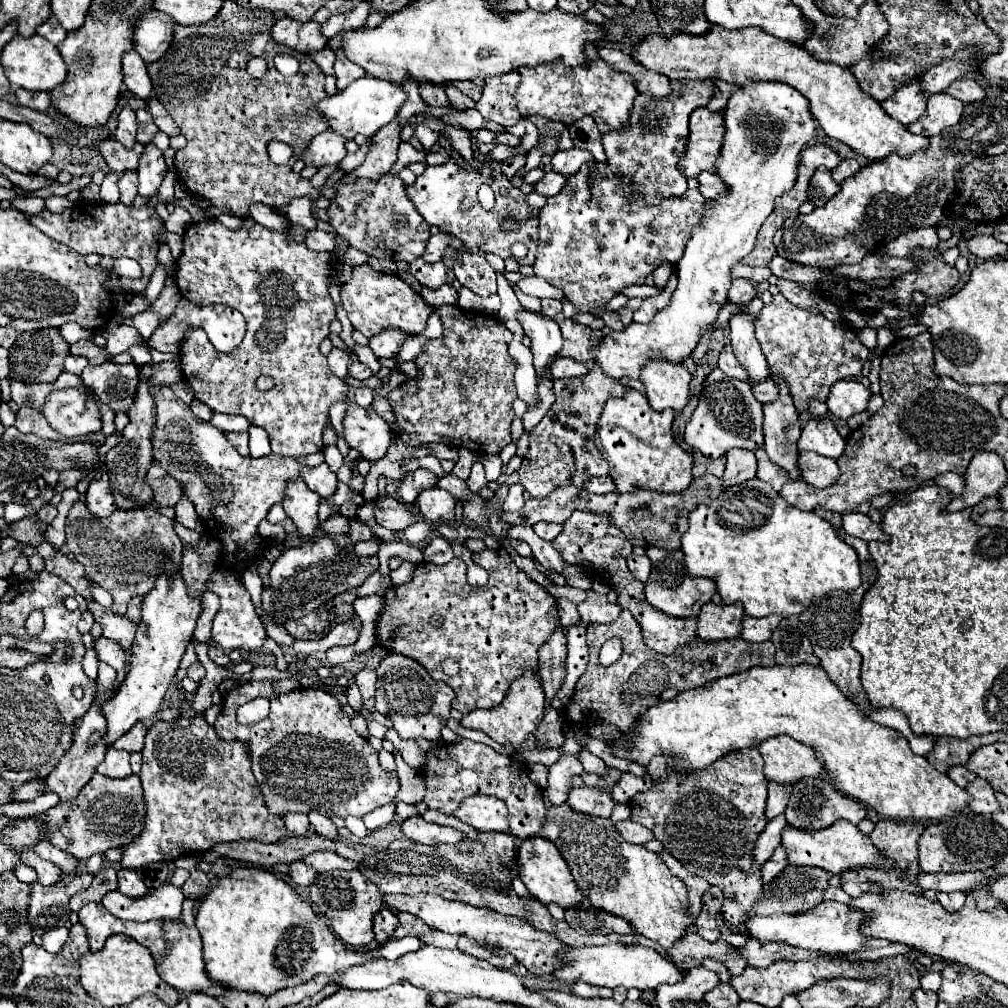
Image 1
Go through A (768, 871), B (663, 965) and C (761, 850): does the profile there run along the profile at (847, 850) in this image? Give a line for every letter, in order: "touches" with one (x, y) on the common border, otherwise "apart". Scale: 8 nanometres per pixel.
A: touches (785, 854)
B: apart
C: touches (781, 834)

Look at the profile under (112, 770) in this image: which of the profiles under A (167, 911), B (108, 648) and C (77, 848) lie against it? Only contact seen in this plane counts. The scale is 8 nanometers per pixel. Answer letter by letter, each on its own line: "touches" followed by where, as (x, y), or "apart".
A: apart
B: apart
C: touches (113, 777)

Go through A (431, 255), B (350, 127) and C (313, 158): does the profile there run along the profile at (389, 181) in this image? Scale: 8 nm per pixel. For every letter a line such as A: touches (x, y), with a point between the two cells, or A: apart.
A: touches (425, 246)
B: apart
C: apart

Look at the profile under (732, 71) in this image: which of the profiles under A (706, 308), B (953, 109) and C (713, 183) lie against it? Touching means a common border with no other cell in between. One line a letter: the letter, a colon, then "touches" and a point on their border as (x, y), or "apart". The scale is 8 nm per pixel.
A: touches (791, 87)
B: touches (916, 134)
C: apart

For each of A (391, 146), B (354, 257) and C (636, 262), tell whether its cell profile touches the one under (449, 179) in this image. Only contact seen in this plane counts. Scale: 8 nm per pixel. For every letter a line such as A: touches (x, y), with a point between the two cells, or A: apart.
A: apart
B: apart
C: touches (538, 228)

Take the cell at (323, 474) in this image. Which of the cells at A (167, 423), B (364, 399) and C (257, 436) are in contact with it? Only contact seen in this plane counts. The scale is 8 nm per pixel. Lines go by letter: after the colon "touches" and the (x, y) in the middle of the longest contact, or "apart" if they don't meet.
A: touches (309, 466)
B: apart
C: apart

